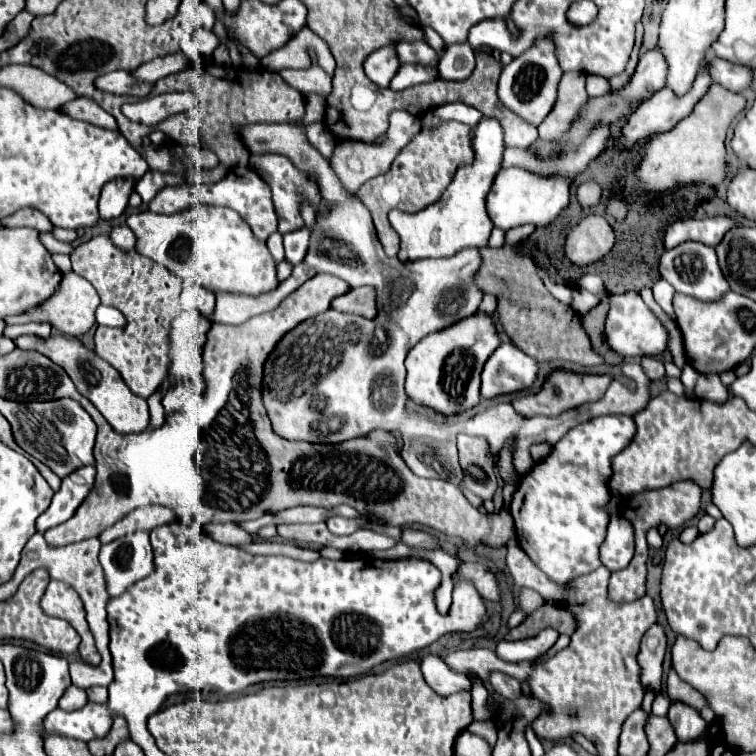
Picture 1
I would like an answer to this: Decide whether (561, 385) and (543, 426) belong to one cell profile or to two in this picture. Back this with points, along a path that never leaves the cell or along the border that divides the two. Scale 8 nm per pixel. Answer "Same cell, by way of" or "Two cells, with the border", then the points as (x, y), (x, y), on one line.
Two cells, with the border (511, 403), (517, 413), (521, 413), (526, 417), (546, 416), (552, 418), (561, 415), (564, 411), (577, 409), (588, 403), (595, 403), (599, 399)

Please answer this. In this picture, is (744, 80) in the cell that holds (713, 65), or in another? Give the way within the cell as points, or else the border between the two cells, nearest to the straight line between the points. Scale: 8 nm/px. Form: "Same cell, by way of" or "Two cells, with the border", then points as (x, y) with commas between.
Same cell, by way of (728, 76)

